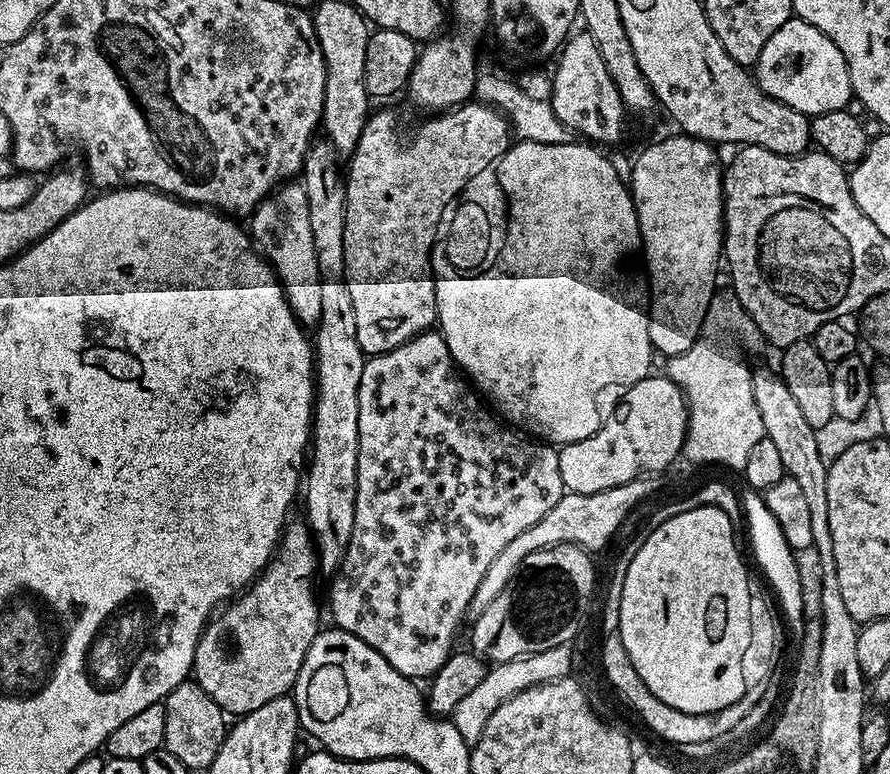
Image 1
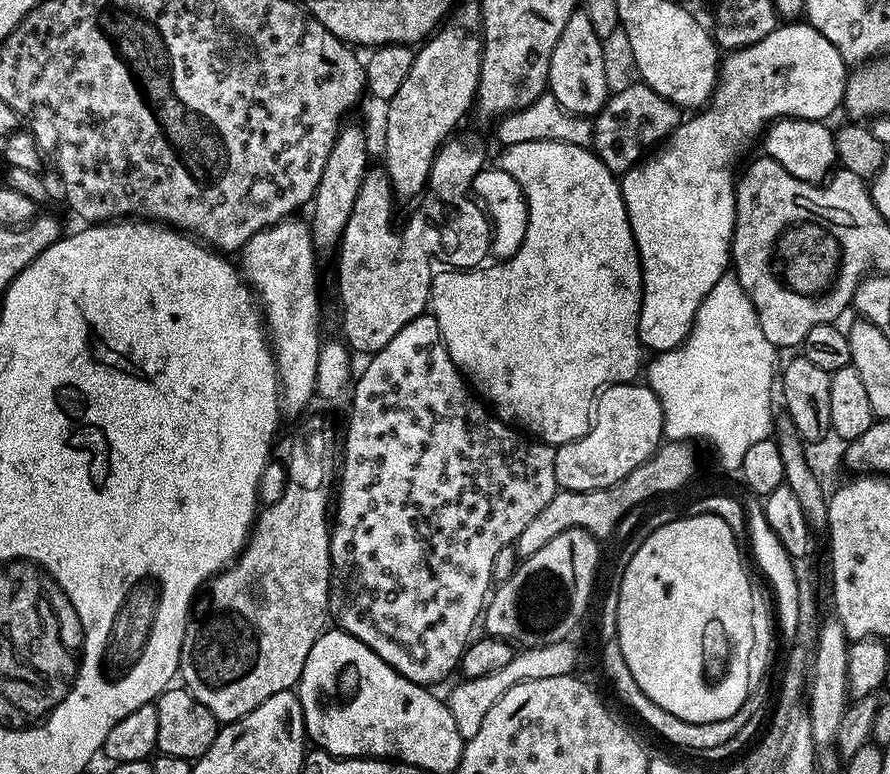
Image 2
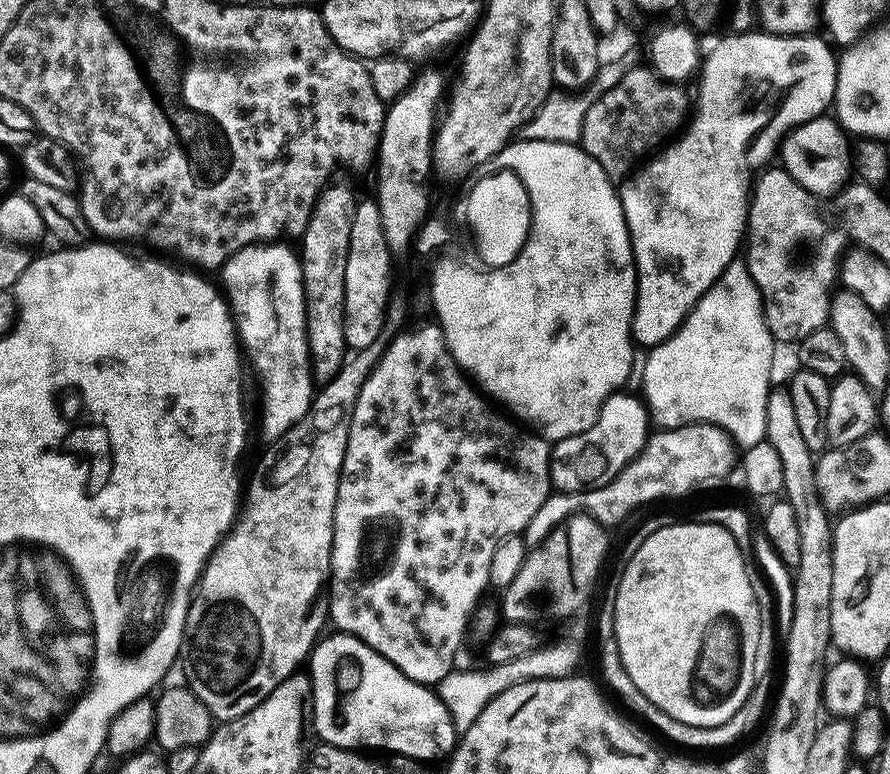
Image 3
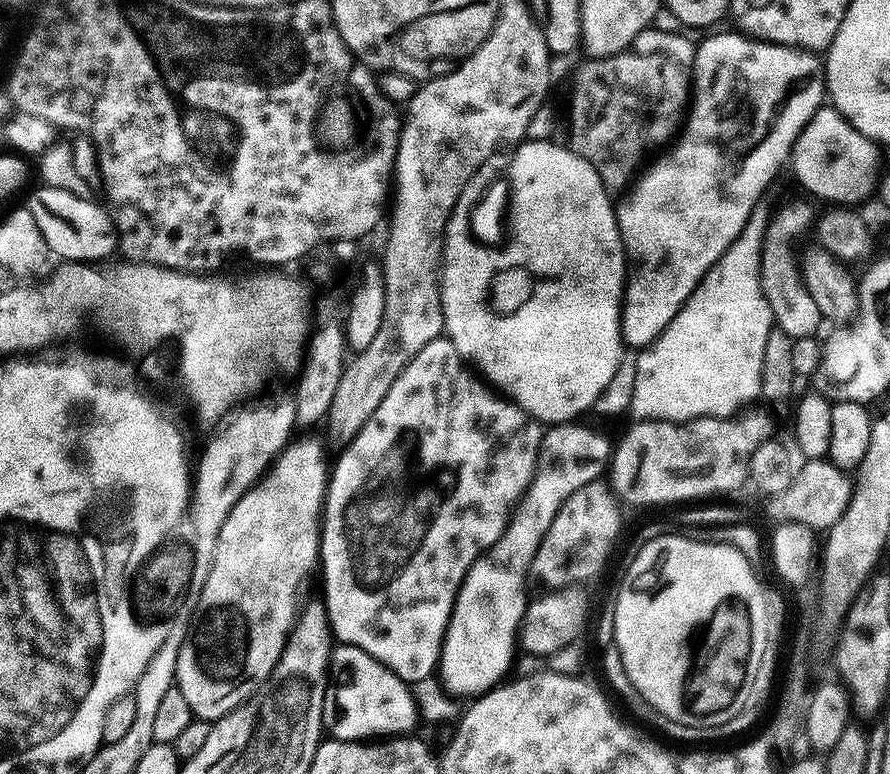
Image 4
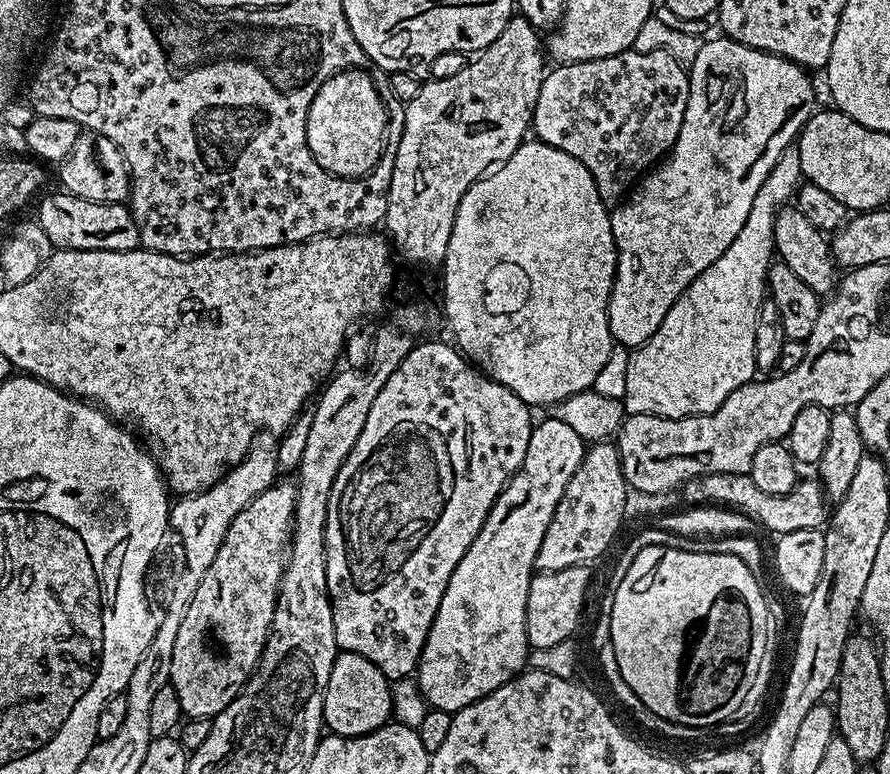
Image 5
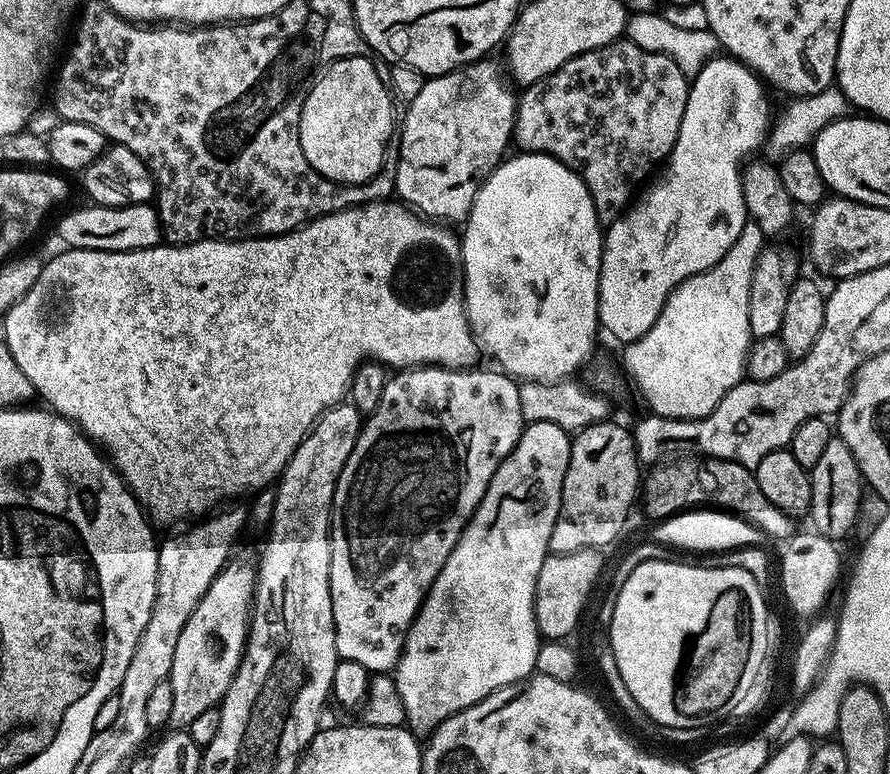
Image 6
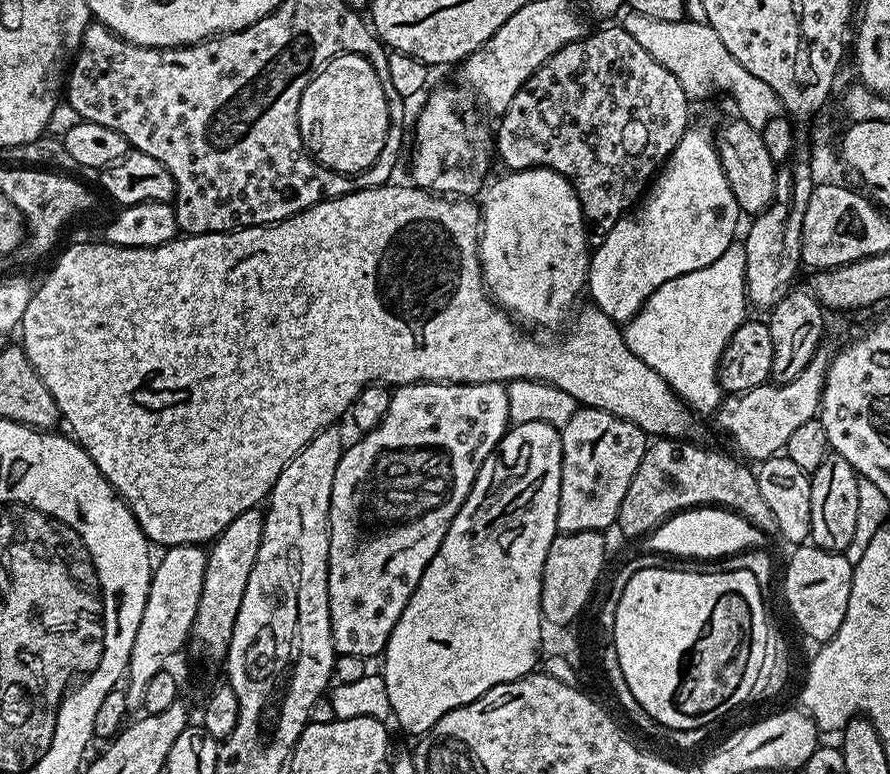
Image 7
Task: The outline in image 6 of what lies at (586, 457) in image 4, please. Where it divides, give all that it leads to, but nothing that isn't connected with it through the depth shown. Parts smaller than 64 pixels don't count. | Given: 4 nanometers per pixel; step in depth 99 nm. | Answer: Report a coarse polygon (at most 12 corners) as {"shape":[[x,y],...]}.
{"shape":[[525,427],[394,679],[431,733],[536,672],[569,433]]}

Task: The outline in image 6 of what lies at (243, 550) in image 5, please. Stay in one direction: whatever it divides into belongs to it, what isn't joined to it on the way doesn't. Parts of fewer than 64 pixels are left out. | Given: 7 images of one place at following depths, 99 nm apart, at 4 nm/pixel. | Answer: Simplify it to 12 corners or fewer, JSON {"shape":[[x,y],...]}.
{"shape":[[233,555],[186,618],[168,724],[217,707],[244,657],[257,561]]}

